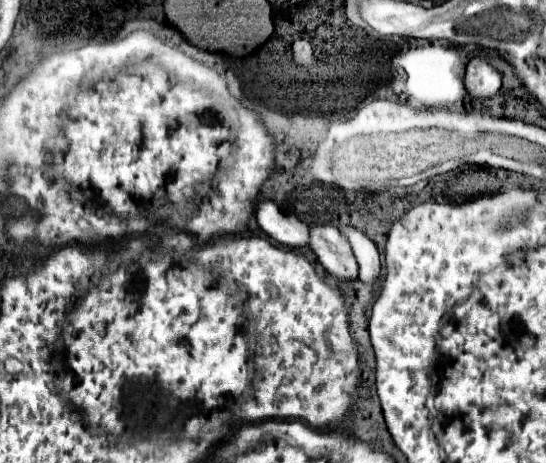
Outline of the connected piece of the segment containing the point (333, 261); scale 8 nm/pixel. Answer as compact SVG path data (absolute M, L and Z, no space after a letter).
M310 226L310 248L318 256L318 262L328 274L338 280L356 280L358 262L348 240L338 232L336 226Z

